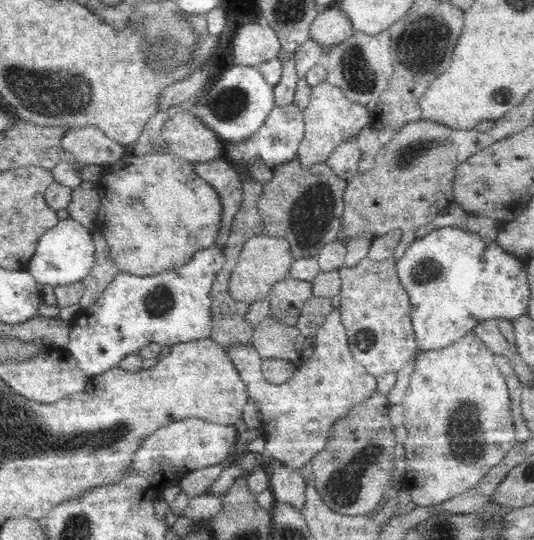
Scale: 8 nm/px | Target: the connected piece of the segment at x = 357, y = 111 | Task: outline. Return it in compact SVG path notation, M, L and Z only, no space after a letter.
M323 81L312 88L312 94L307 107L303 110L304 137L299 145L298 158L301 166L310 168L319 162L326 162L331 152L335 151L341 143L357 139L359 131L370 123L370 112L366 106L355 103L343 93L335 84Z

